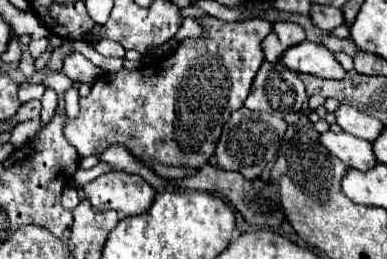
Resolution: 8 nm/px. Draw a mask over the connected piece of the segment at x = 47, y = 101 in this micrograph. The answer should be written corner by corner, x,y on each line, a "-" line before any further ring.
46,88
44,96
42,96
42,114
40,114
40,118
42,118
42,126
48,124
48,122
52,120
54,110
56,110
56,92
54,92
52,88

